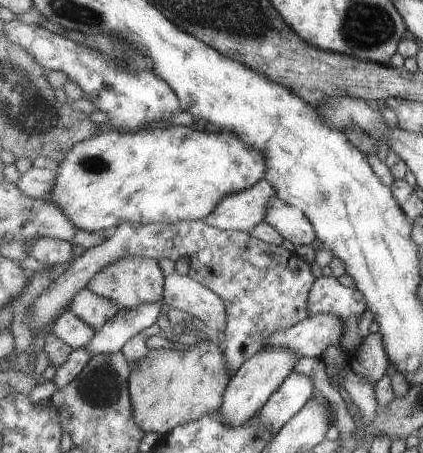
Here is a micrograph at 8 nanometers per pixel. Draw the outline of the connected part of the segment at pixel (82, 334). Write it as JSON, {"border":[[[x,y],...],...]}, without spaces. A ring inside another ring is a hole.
{"border":[[[67,310],[55,321],[53,334],[57,335],[61,341],[67,342],[75,350],[87,347],[95,339],[97,329],[87,325],[85,320],[77,317],[73,311]]]}

